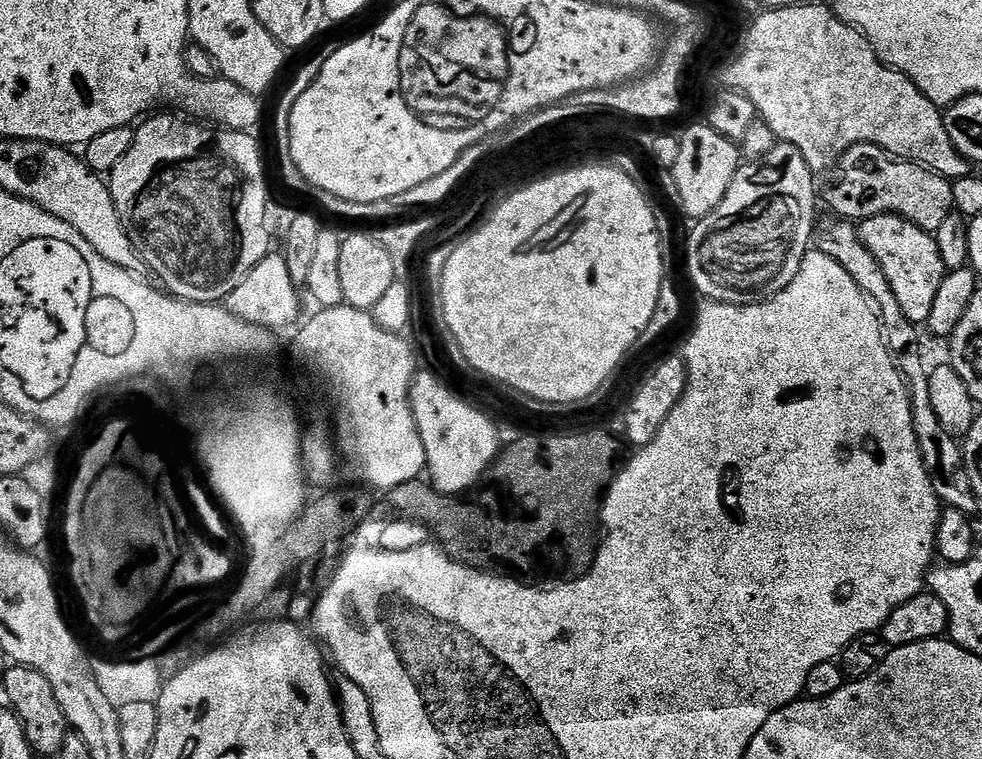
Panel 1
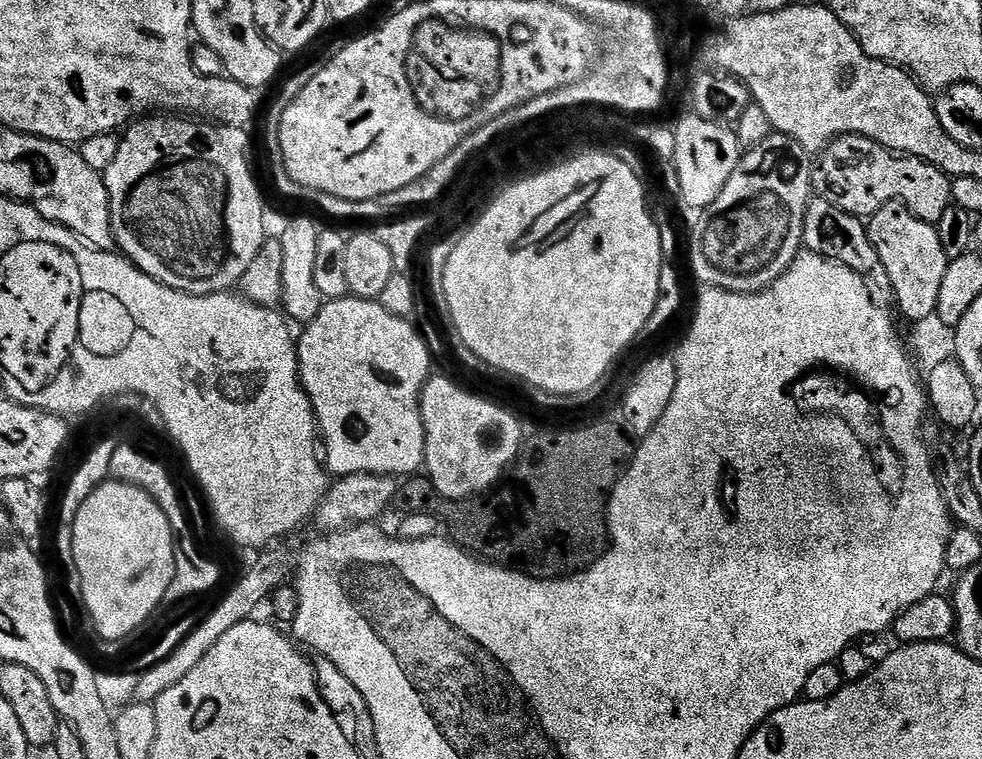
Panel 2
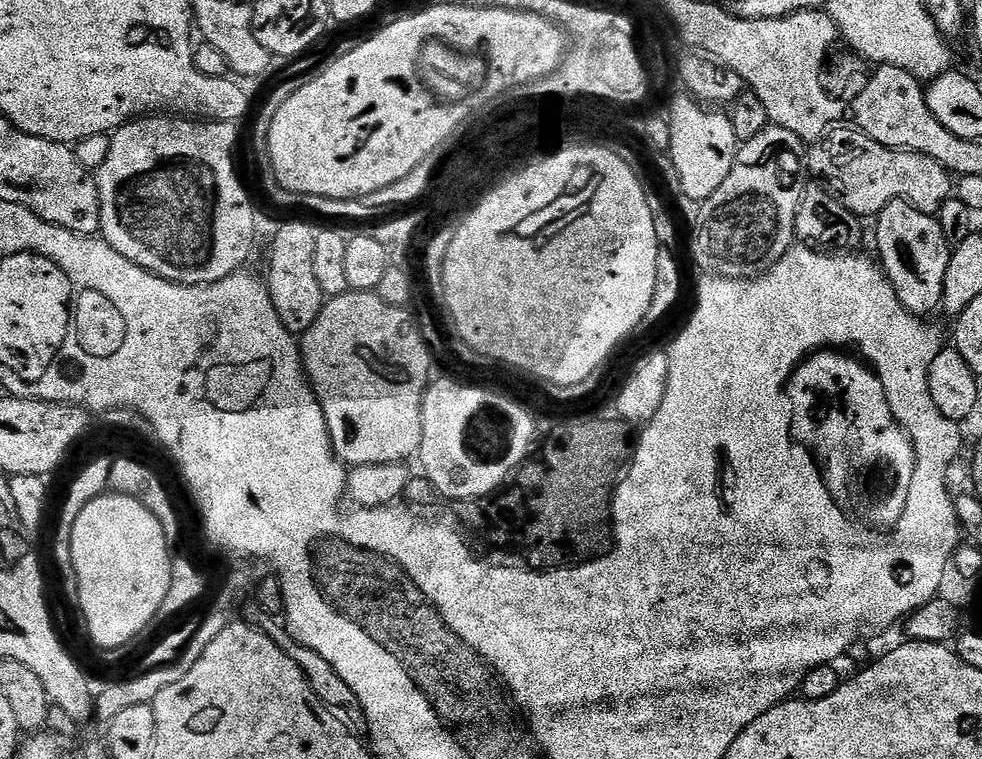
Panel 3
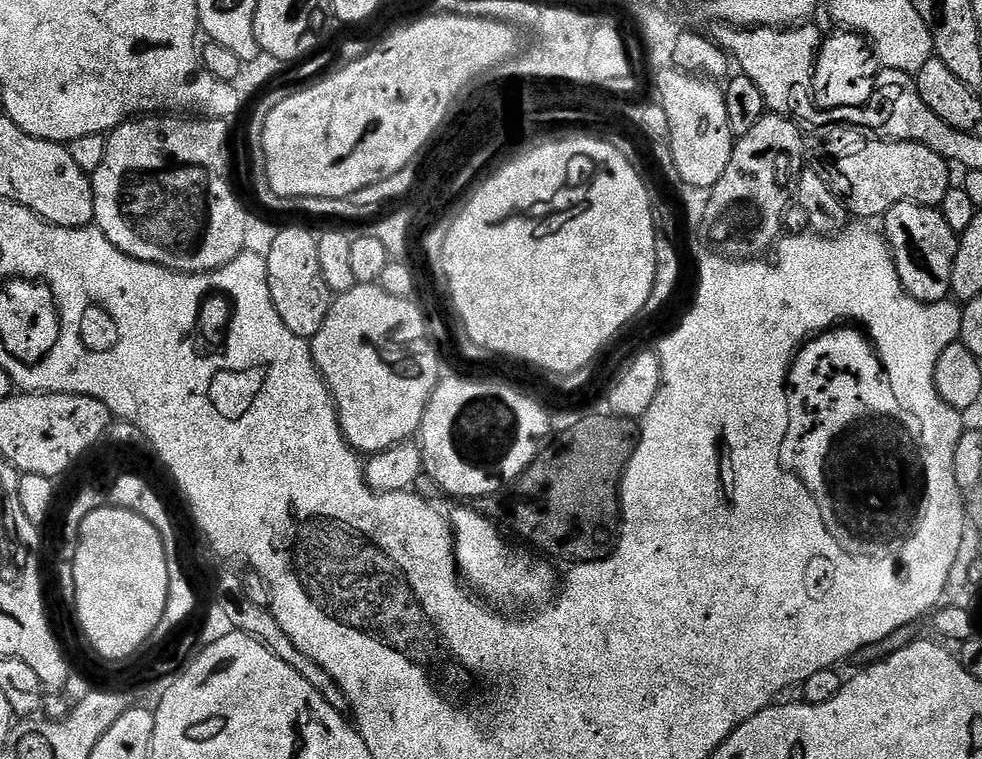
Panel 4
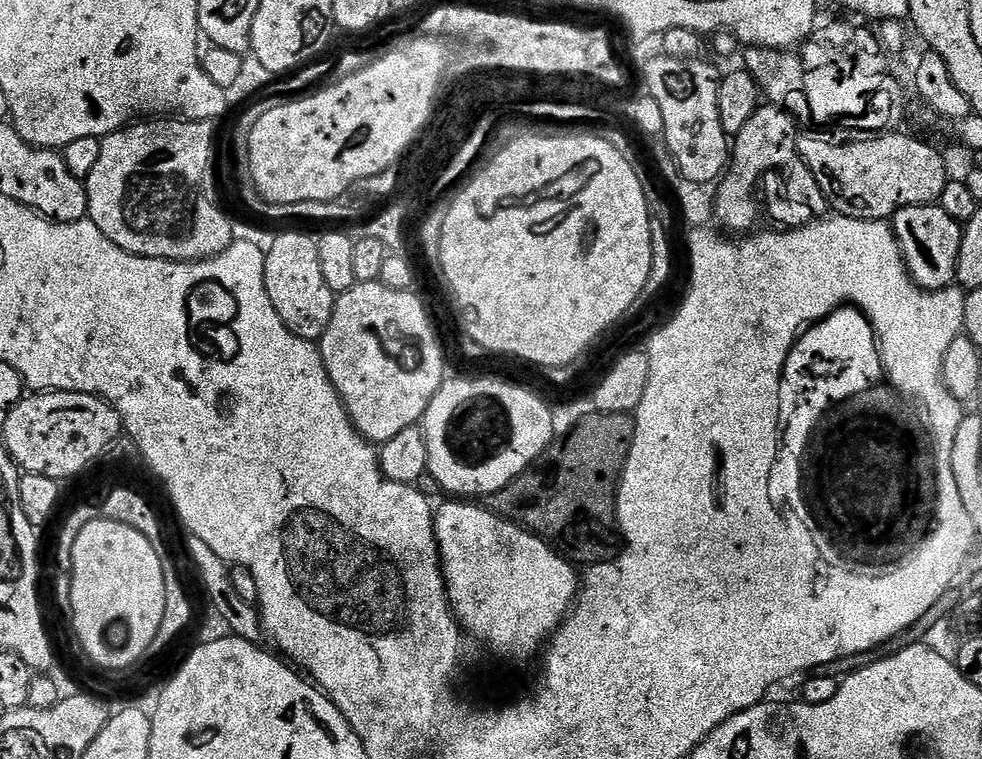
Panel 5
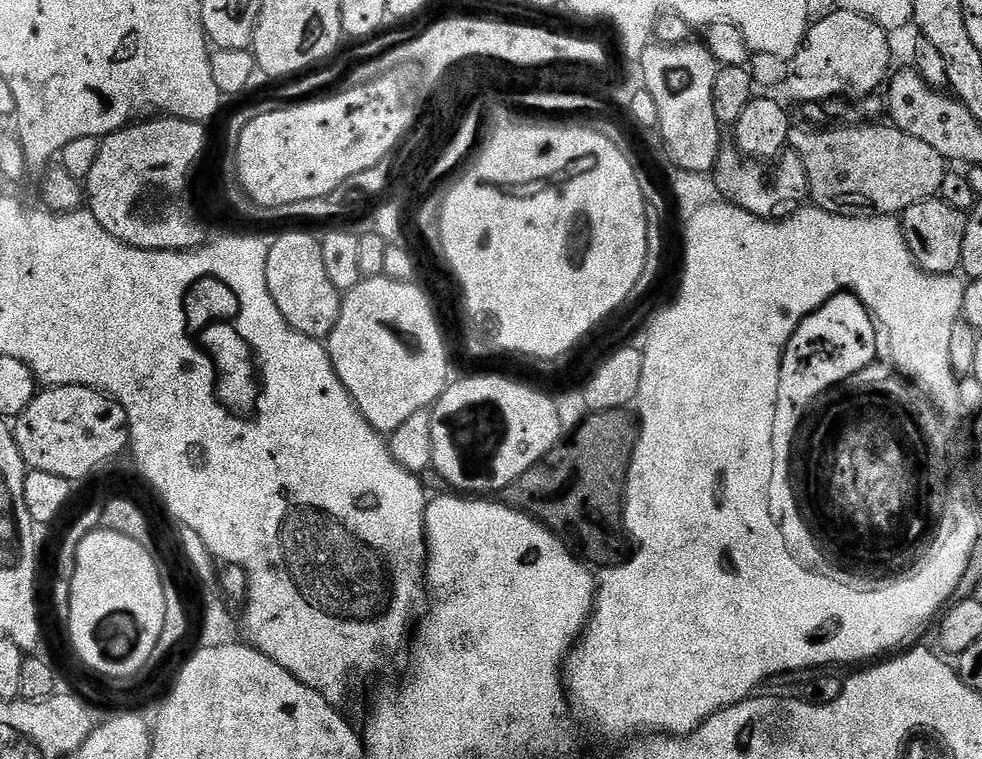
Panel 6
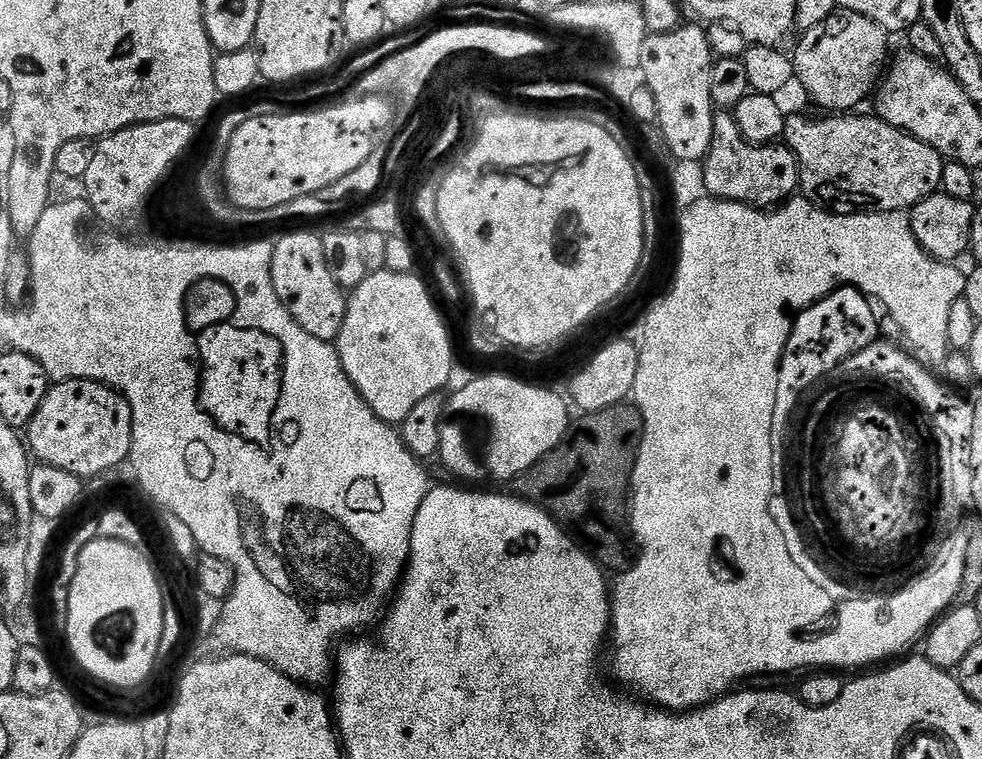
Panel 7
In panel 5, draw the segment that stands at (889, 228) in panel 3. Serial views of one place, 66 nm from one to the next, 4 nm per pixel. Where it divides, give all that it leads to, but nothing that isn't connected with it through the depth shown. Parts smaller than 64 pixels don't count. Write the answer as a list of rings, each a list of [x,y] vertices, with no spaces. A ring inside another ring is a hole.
[[[939,203],[919,204],[918,206],[906,206],[897,210],[890,220],[892,233],[896,235],[896,241],[900,247],[900,253],[904,259],[904,265],[912,275],[912,281],[919,288],[925,288],[928,292],[937,292],[943,288],[951,288],[956,284],[956,267],[962,250],[962,238],[964,229],[946,210],[942,210]]]

